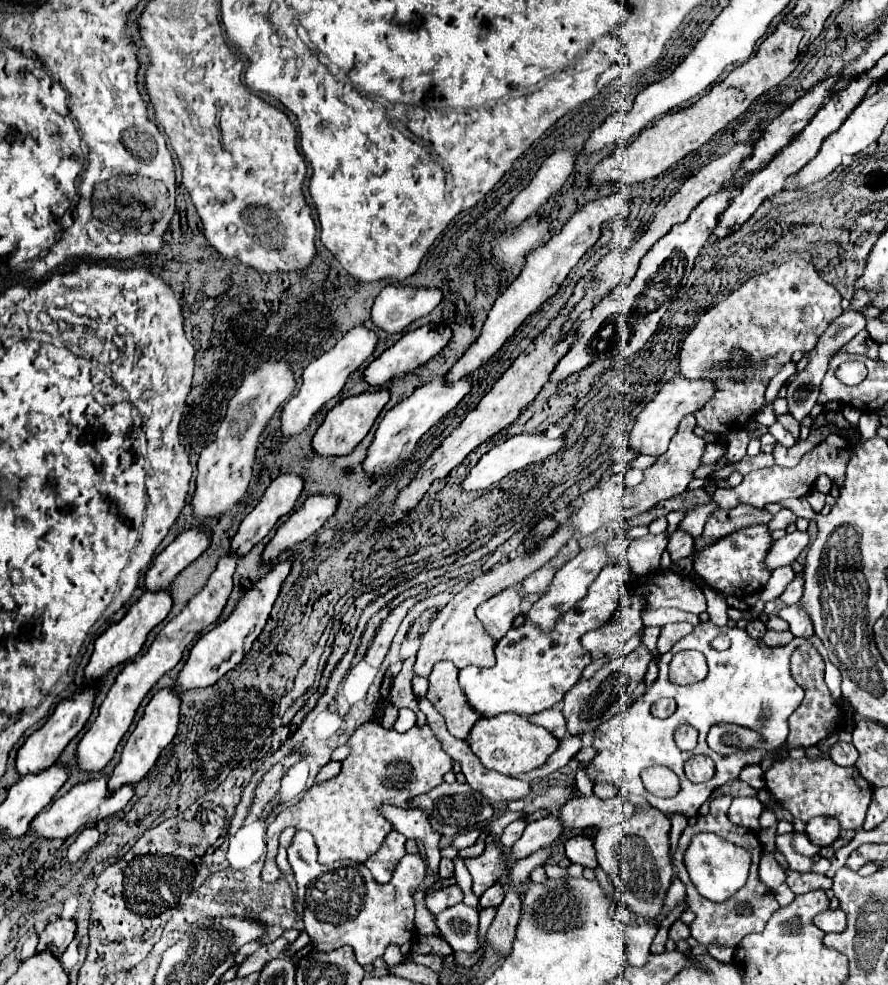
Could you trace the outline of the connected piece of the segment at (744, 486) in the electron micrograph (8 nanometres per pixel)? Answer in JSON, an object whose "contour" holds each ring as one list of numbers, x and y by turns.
{"contour":[[830,435,826,441,822,441,812,451,808,451,796,467,784,469,784,467,774,465,770,469,752,471,744,477,744,481,738,487,716,489,712,497,714,497,714,501,718,501,718,505,722,509,734,509,736,505,742,505,742,503,748,503,748,505,754,505,756,509,762,509,764,505,776,503,776,501,786,499,786,497,804,497,812,489,816,477,822,475,822,473,828,475,836,487,842,487,844,479,846,479,848,461,850,461,850,443,840,435]]}

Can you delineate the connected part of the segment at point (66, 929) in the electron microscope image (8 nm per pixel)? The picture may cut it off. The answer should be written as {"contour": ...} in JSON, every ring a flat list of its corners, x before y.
{"contour":[[58,917,56,921,48,923,46,929,40,933,38,953,44,949,50,949,56,957,60,957,68,947,68,943,74,939,74,931,76,931,76,923,68,919]]}

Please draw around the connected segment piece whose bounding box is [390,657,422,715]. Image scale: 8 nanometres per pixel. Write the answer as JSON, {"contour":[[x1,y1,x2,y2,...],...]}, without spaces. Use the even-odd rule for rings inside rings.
{"contour":[[414,657,406,659,402,663,402,671,394,677,392,681,392,689,390,689,390,699,392,703,400,709,400,707,408,707,412,709,416,715,422,713,418,709,418,701,416,697,412,695,412,677,414,677,414,671,412,671,412,665,414,665]]}

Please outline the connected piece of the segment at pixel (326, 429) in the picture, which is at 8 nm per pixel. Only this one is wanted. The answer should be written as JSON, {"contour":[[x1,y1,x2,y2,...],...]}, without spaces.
{"contour":[[384,387,380,391,366,391,354,397,344,399,342,403,338,403,324,419,324,423,318,427,314,439,312,439,312,447,318,455,348,455,370,431,370,427,374,425,374,421,378,419,380,411,384,409,384,405,390,399,390,391]]}

